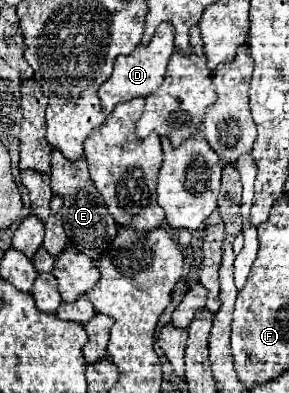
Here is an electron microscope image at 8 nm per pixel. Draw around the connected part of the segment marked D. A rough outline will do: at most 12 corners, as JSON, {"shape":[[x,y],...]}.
{"shape":[[165,22],[149,44],[117,58],[99,88],[103,112],[153,94],[175,50]]}

